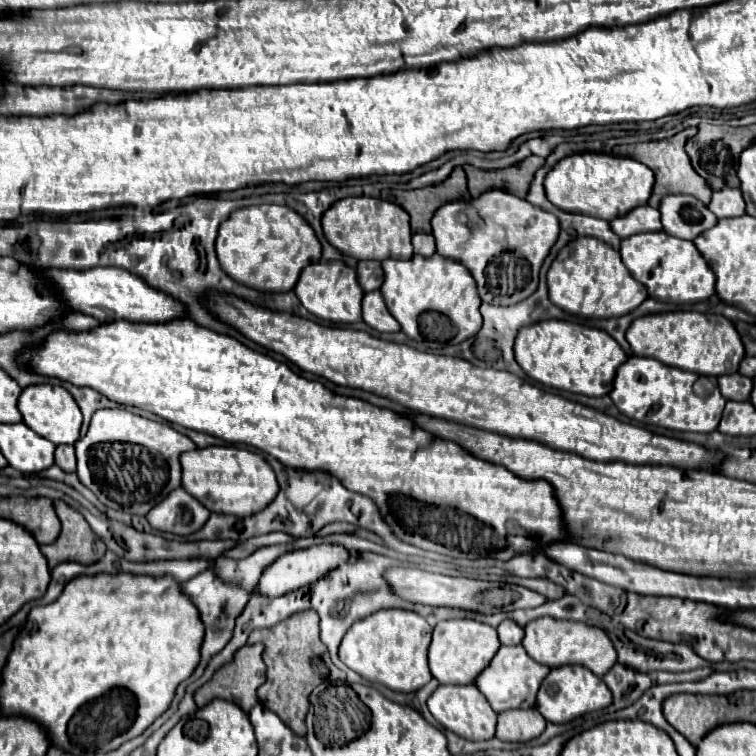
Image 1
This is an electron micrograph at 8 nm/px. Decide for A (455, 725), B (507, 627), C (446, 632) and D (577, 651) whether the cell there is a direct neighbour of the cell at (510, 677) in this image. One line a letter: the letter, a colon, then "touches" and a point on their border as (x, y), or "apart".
A: touches (487, 700)
B: touches (511, 645)
C: touches (488, 664)
D: touches (532, 658)

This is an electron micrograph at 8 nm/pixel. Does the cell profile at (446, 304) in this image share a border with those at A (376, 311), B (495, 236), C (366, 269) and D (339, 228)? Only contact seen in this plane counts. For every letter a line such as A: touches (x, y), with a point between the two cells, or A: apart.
A: touches (390, 311)
B: touches (464, 267)
C: touches (384, 274)
D: touches (398, 258)

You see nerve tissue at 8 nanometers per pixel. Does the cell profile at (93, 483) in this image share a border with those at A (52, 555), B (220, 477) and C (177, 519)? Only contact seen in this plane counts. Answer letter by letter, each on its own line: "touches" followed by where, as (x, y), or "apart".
A: apart
B: touches (181, 465)
C: touches (163, 499)

